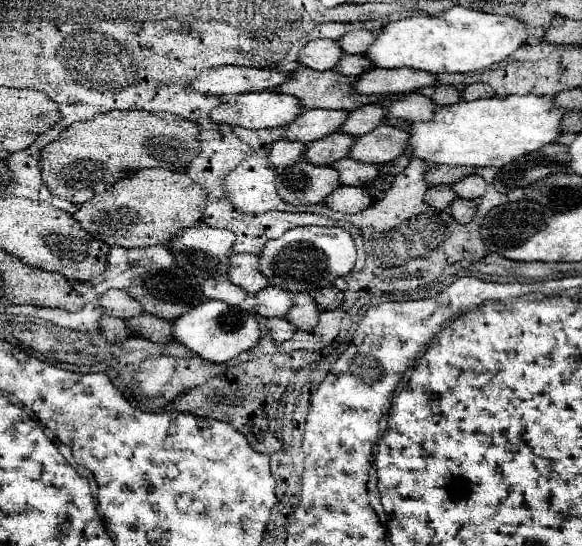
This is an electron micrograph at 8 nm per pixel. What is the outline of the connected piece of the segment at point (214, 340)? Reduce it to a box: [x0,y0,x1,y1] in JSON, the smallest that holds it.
[174,301,262,363]

